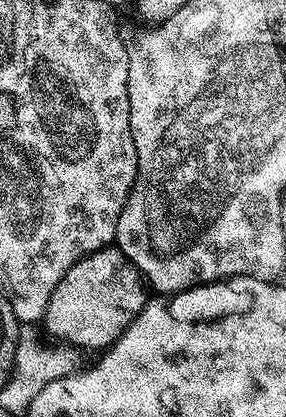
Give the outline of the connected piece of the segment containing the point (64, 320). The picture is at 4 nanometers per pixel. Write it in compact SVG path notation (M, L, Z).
M118 247L98 249L88 257L82 257L76 265L69 267L69 271L65 271L61 283L57 283L49 299L49 307L45 311L42 324L47 325L48 331L57 336L53 336L54 338L78 346L80 350L103 351L114 345L115 340L133 323L133 319L137 319L139 312L147 306L148 300L149 289L143 274L122 250Z

